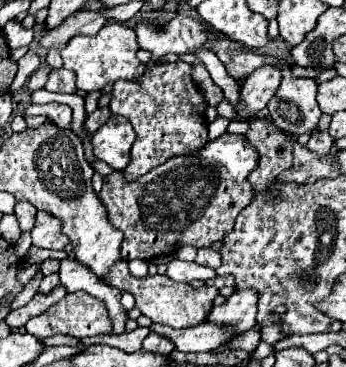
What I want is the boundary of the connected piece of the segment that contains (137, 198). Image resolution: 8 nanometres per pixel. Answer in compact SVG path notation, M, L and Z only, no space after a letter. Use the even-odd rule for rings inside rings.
M225 133L191 157L167 159L139 177L139 181L129 183L123 171L111 171L103 181L99 199L107 209L111 225L125 235L123 259L149 261L161 255L175 255L183 245L211 247L211 243L221 241L235 225L239 211L253 197L247 175L257 161L259 153L245 135Z

